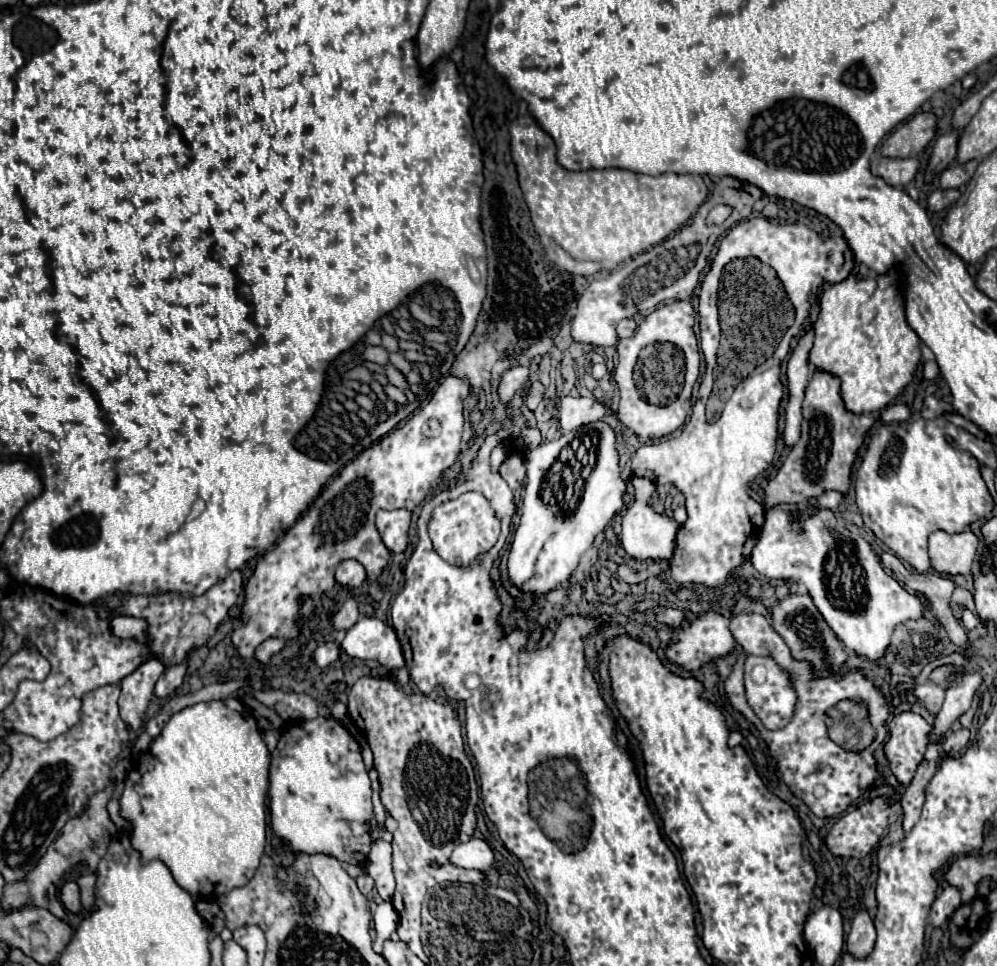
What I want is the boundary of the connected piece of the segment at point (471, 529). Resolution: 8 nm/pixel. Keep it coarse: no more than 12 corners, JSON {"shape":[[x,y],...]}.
{"shape":[[483,493],[437,505],[429,537],[437,555],[471,567],[499,539]]}

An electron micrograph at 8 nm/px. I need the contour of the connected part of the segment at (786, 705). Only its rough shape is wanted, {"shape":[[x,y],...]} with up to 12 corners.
{"shape":[[775,659],[745,661],[747,701],[767,729],[797,707],[793,677]]}

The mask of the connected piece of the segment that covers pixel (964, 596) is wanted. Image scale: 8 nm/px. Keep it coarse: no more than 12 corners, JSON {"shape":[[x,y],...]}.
{"shape":[[957,587],[953,591],[953,601],[965,605],[973,611],[975,617],[975,603],[973,595],[965,589]]}

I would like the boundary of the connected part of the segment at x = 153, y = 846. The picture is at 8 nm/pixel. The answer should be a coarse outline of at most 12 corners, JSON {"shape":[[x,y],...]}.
{"shape":[[239,699],[175,713],[127,781],[141,861],[253,879],[271,756]]}

